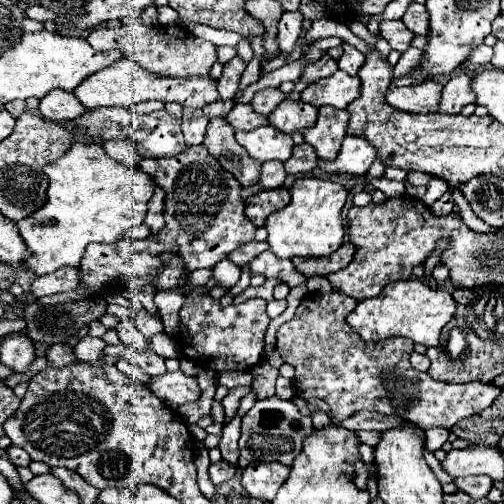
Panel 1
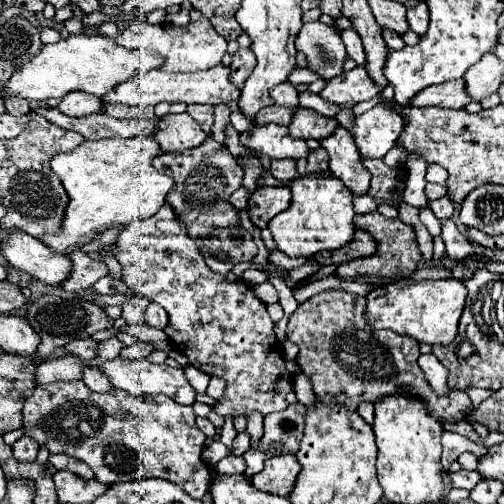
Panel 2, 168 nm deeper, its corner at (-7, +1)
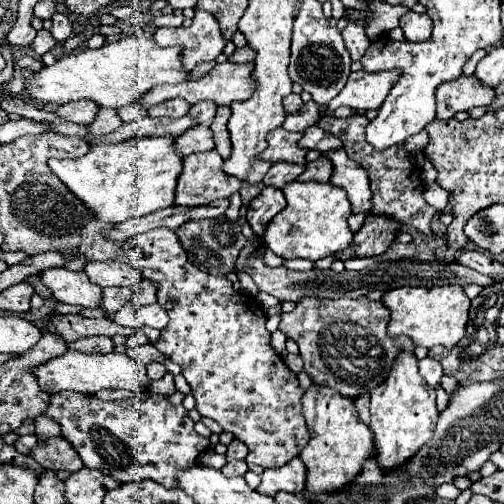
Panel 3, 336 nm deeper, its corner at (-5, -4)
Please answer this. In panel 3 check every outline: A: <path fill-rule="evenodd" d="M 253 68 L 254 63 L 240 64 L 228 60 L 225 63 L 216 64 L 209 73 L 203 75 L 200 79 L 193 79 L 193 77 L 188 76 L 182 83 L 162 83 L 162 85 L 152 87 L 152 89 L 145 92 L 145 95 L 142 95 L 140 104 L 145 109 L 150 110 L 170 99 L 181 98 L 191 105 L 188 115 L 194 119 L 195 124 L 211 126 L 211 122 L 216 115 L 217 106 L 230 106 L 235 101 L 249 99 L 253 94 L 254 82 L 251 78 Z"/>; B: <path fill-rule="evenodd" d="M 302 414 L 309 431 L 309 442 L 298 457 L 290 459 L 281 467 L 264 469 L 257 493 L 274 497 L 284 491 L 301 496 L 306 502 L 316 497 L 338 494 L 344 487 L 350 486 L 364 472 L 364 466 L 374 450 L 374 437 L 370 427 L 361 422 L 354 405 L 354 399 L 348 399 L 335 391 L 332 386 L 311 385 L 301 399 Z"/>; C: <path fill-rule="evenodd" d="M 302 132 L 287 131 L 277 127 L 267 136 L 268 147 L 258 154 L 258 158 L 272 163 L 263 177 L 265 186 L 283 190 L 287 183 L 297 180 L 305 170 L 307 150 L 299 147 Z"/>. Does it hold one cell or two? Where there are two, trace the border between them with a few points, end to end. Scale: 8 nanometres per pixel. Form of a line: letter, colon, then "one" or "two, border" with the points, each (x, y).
A: two, border (191, 105), (200, 100), (212, 101), (217, 105)
B: two, border (299, 456), (305, 470), (304, 486), (301, 495)
C: two, border (272, 164), (275, 161), (287, 161), (304, 165)

